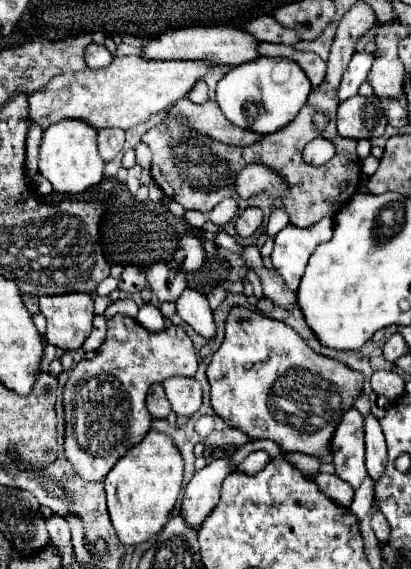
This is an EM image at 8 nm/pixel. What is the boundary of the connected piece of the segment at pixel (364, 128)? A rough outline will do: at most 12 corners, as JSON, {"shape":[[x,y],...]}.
{"shape":[[354,95],[338,107],[342,137],[370,139],[386,129],[376,95]]}

